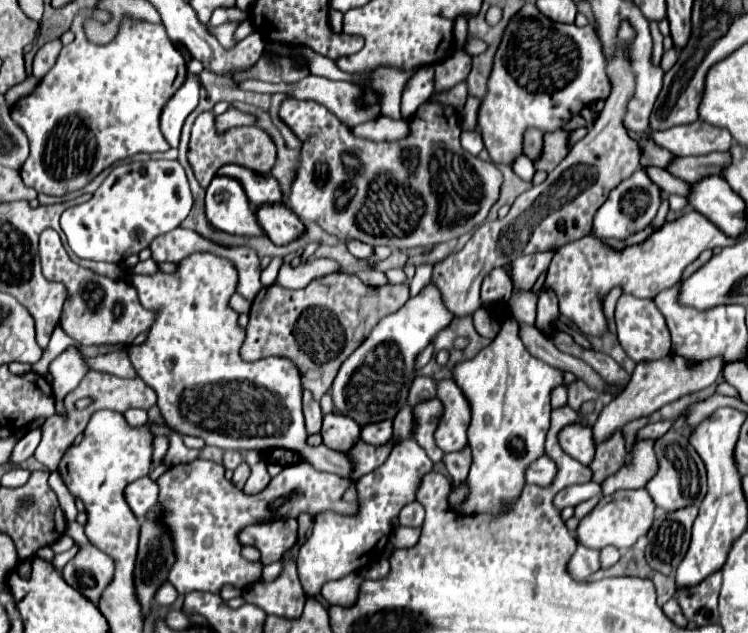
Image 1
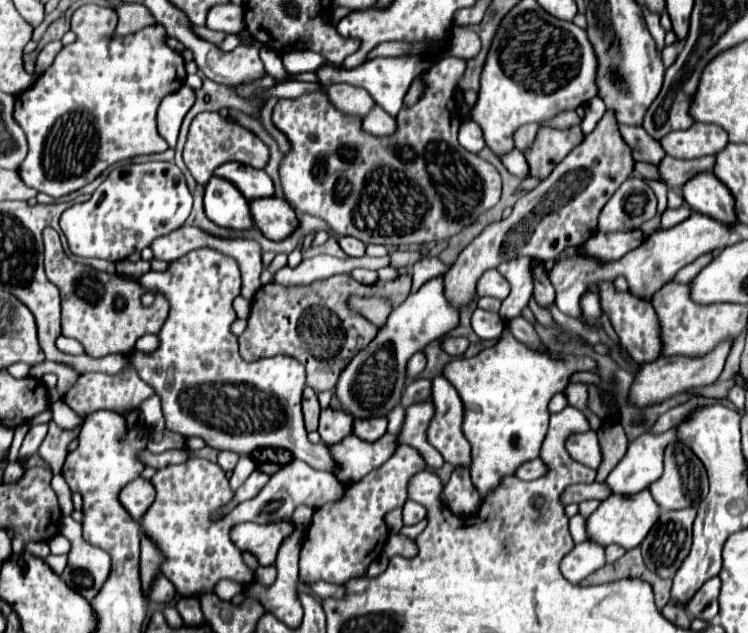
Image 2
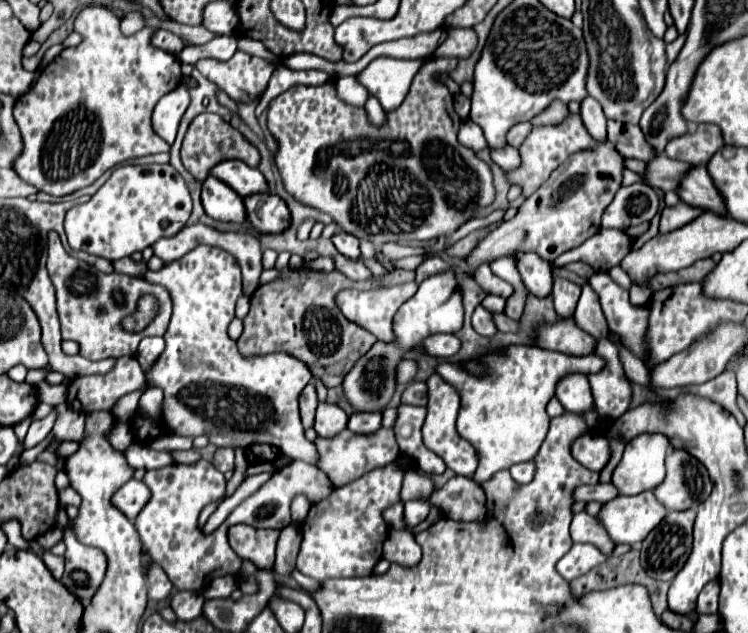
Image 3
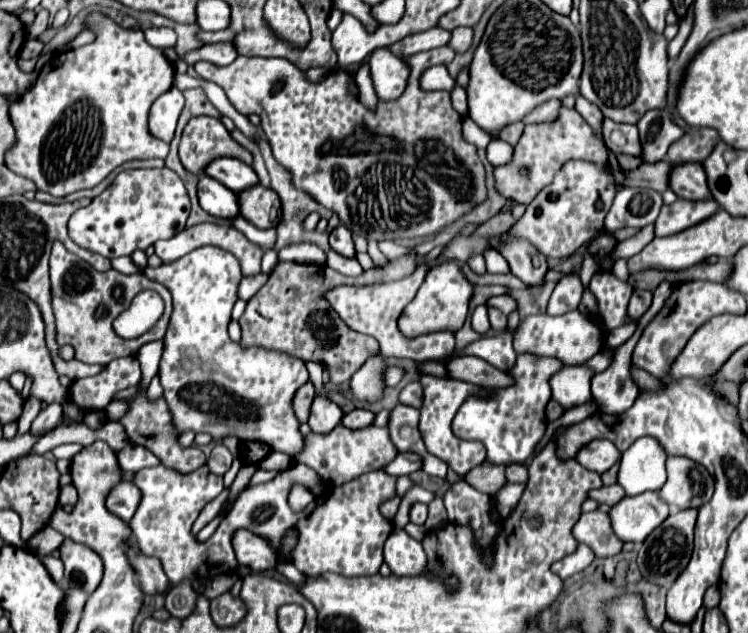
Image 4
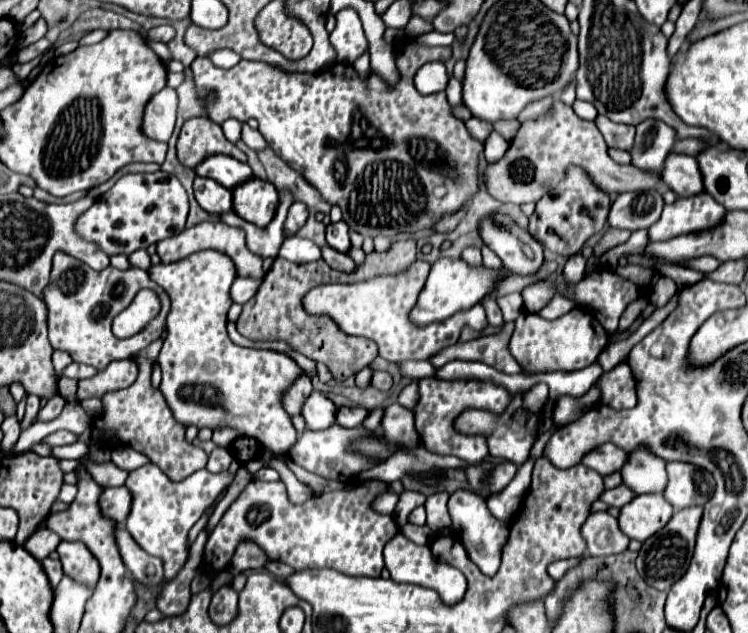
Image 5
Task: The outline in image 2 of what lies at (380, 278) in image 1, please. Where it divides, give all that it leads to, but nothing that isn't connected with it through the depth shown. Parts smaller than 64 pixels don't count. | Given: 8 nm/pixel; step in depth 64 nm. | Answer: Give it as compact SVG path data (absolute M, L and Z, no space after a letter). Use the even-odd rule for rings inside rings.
M352 270L352 276L358 280L358 282L364 282L364 284L376 284L378 282L378 272L374 270Z

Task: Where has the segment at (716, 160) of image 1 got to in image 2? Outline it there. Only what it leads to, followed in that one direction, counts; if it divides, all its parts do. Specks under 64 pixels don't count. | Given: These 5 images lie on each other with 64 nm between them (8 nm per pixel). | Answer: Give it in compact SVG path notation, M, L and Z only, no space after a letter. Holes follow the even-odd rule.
M666 156L658 170L660 176L664 180L664 184L672 190L680 190L692 176L700 174L700 172L712 172L716 164L716 156L704 156L704 158L696 158L696 160L680 160L680 158L672 158Z

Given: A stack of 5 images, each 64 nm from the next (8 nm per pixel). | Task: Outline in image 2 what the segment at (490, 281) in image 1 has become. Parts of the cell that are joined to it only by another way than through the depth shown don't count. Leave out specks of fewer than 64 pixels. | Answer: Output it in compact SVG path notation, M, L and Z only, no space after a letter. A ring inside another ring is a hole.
M486 270L478 282L478 296L492 296L504 300L510 294L510 284L496 270Z

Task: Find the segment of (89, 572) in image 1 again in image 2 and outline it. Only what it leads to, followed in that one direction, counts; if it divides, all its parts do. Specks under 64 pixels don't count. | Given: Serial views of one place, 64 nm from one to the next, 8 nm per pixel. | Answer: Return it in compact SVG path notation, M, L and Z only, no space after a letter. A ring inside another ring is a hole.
M70 516L64 518L60 534L64 534L72 542L68 566L62 572L62 580L80 596L92 600L110 576L110 556L104 550L86 544L86 540L82 538L82 526Z

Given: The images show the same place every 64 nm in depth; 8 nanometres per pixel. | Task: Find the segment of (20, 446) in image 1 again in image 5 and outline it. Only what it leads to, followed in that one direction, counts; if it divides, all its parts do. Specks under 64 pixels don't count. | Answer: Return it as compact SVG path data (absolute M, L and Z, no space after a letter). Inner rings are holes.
M54 396L54 398L48 400L48 404L38 412L36 422L50 422L50 420L54 420L56 416L60 416L64 404L66 404L66 400L64 400L62 396Z

